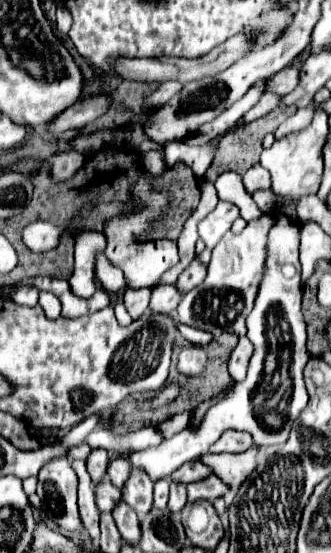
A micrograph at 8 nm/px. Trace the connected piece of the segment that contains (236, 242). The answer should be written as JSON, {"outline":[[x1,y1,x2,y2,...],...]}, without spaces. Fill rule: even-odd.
{"outline":[[262,214,260,218,248,222,240,234,228,232,212,250,212,260,208,264,206,280,192,288,178,306,178,320,186,326,210,332,218,336,222,332,234,332,246,336,246,318,252,312,256,292,264,274,266,240,270,228,276,224,276,214],[232,298,236,300,232,304]]}

